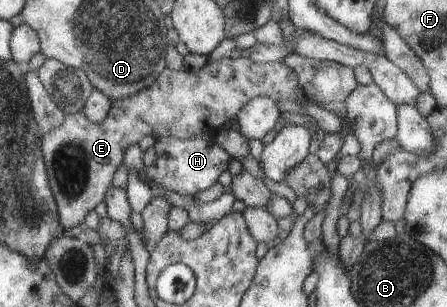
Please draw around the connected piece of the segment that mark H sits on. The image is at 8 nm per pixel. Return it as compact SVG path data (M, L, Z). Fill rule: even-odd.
M192 135L187 139L174 138L173 136L157 137L152 145L155 149L155 160L151 166L145 167L143 174L145 180L153 182L153 186L161 186L175 194L194 195L204 191L217 182L221 172L227 169L230 157L213 141L213 135Z

